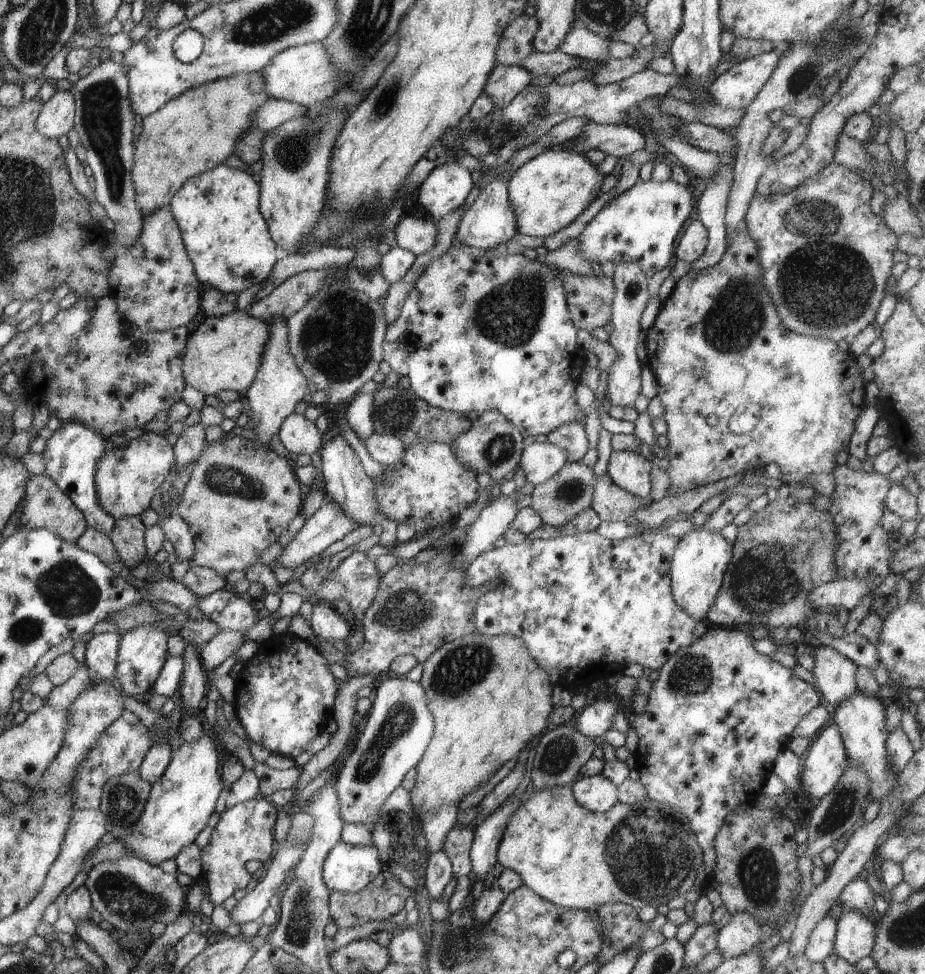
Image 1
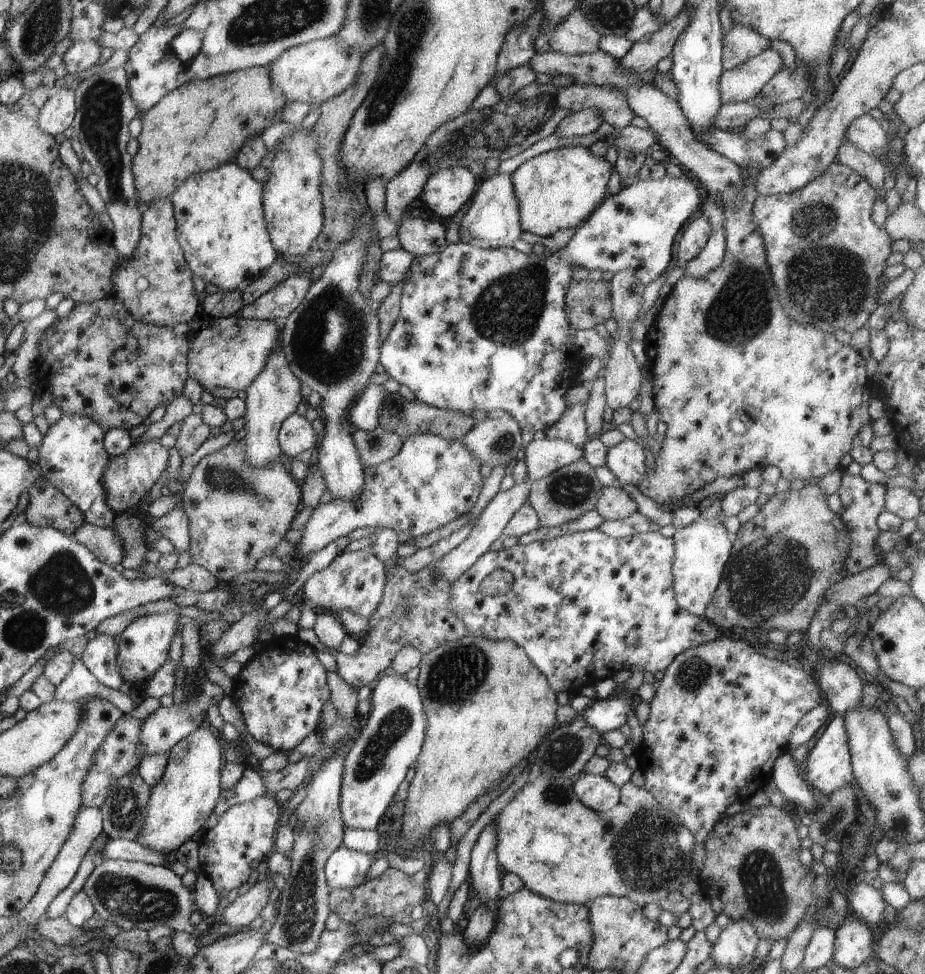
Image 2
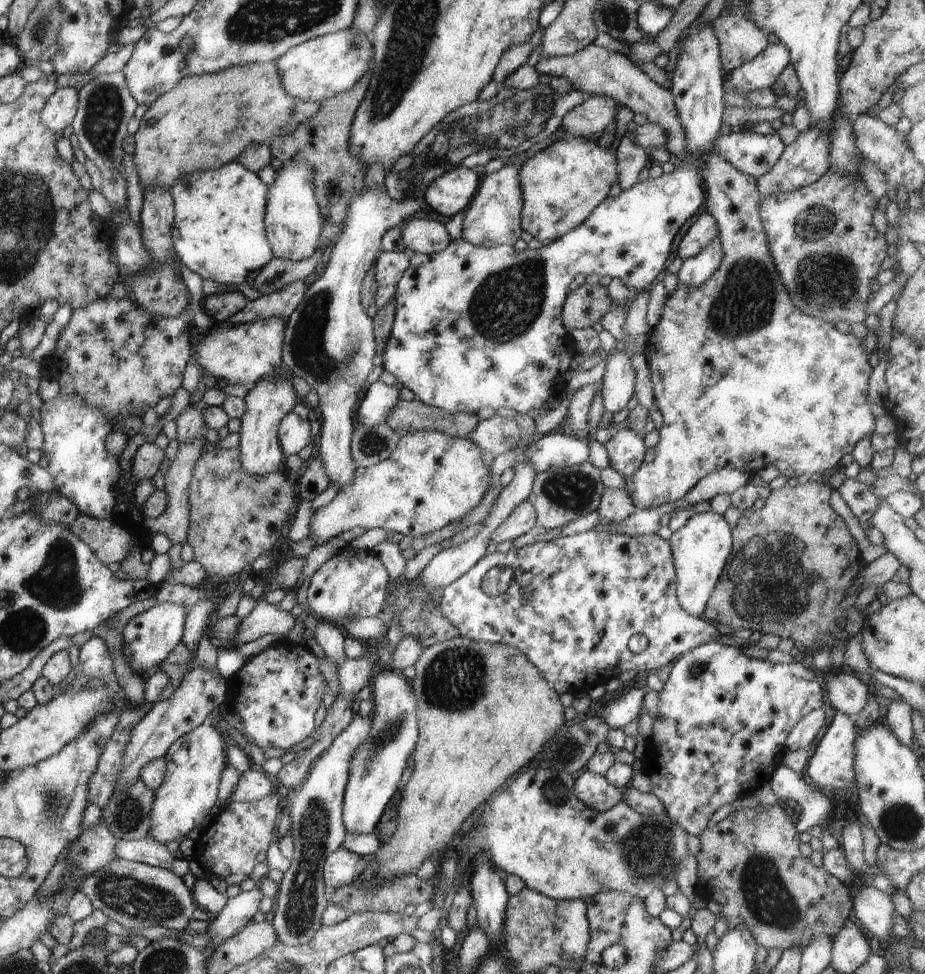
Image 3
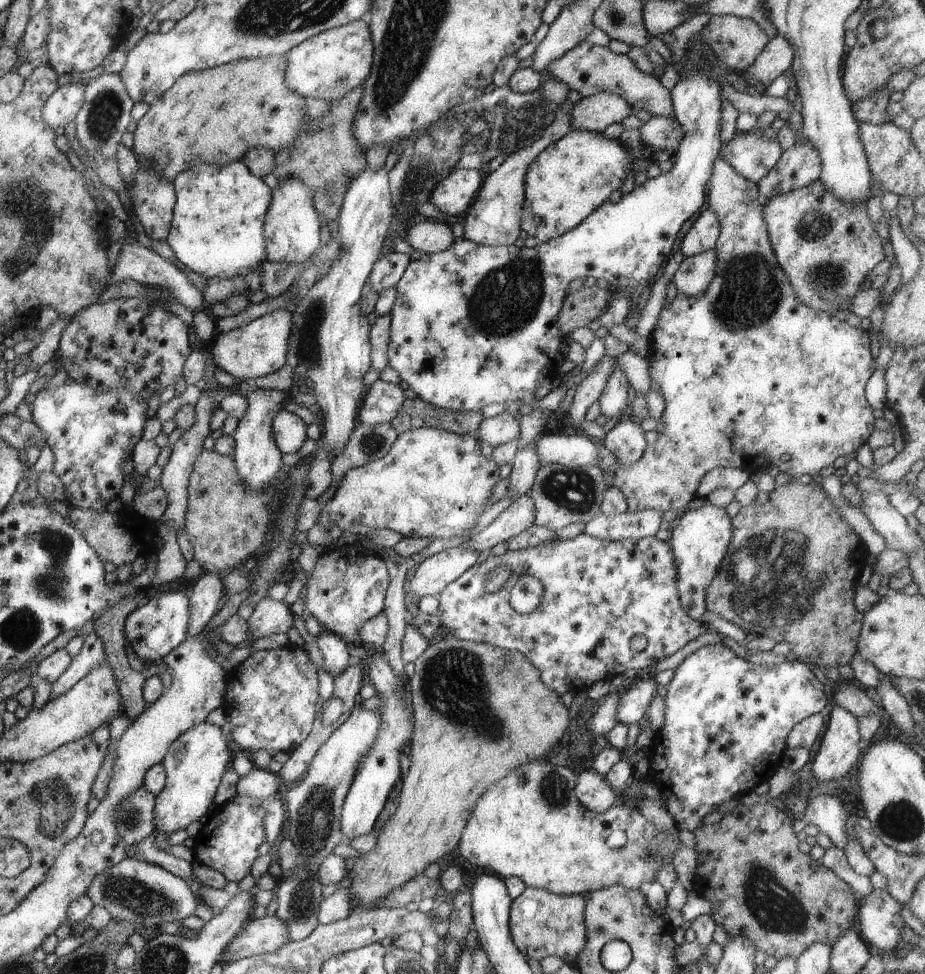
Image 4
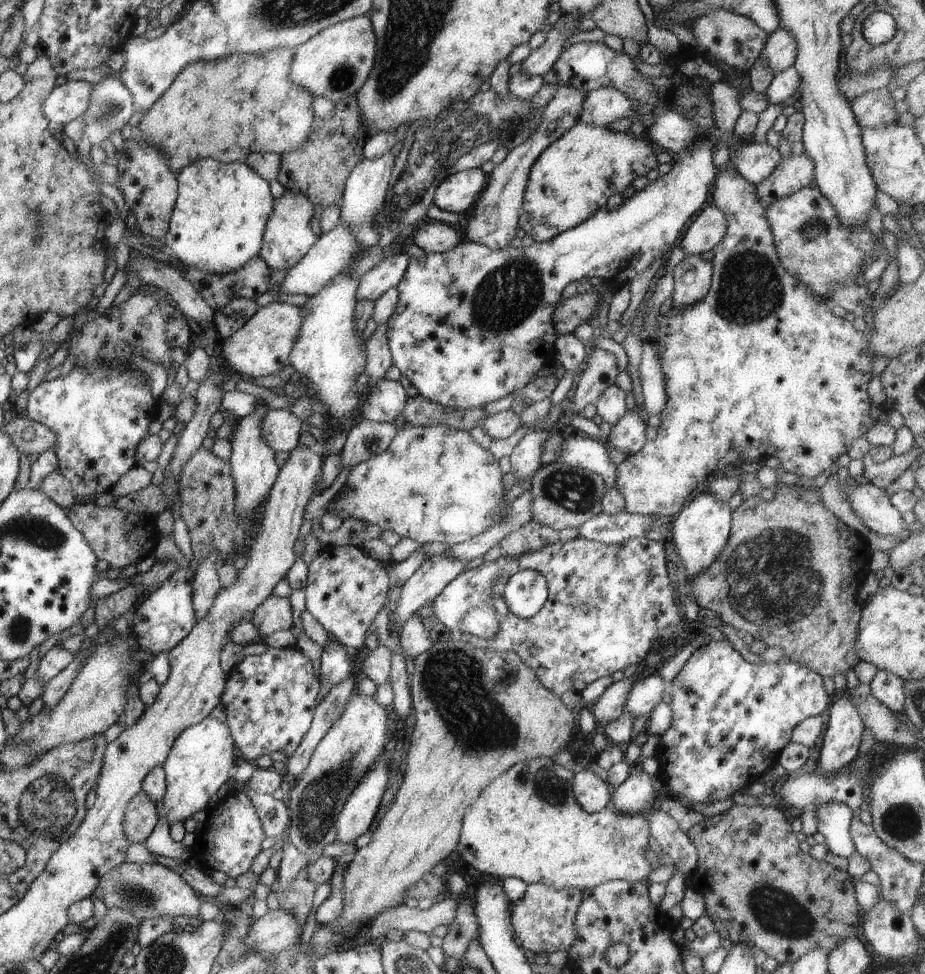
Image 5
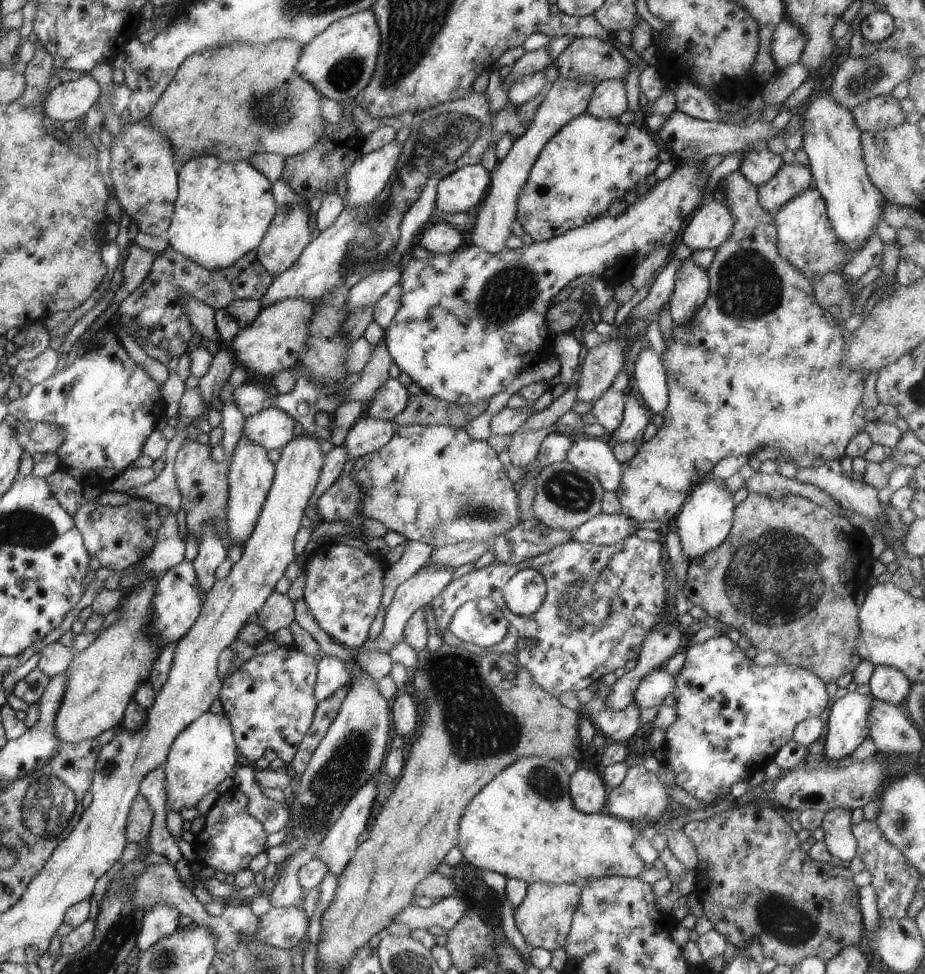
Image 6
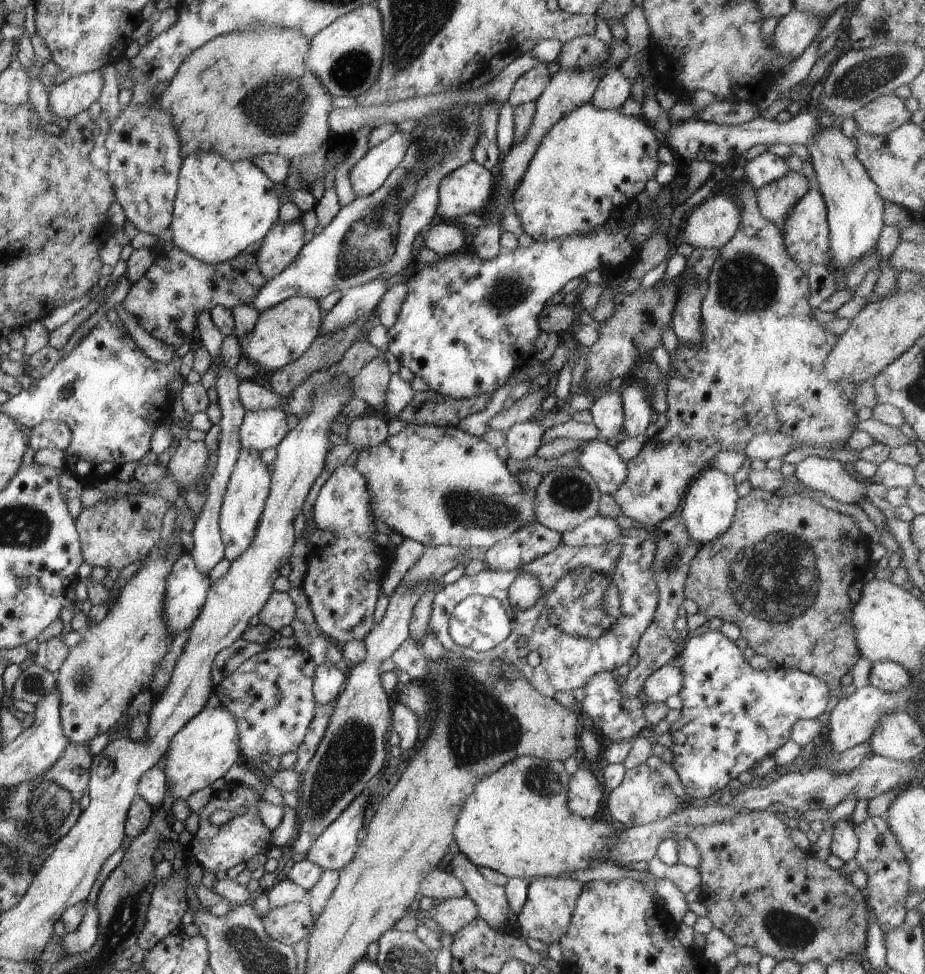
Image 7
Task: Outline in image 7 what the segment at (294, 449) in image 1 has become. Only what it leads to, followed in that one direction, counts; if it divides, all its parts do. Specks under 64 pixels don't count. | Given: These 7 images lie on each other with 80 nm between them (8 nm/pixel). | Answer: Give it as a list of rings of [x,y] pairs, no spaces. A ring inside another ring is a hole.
[[[264,409],[245,413],[239,430],[239,439],[242,449],[254,449],[261,453],[263,450],[276,448],[288,434],[286,413],[282,409]]]

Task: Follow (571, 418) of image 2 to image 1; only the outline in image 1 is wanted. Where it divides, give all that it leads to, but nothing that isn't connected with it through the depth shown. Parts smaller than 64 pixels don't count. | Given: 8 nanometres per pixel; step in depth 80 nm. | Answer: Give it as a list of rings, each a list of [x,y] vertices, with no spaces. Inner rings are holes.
[[[575,421],[549,432],[547,440],[567,452],[568,463],[580,463],[590,449],[585,425]]]

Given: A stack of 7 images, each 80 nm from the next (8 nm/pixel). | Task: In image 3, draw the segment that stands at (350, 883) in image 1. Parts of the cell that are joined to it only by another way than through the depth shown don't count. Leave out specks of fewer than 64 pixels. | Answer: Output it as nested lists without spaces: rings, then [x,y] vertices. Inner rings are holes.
[[[344,847],[328,855],[321,868],[325,885],[337,889],[353,883],[362,874],[358,872],[360,858],[359,854],[350,852]]]

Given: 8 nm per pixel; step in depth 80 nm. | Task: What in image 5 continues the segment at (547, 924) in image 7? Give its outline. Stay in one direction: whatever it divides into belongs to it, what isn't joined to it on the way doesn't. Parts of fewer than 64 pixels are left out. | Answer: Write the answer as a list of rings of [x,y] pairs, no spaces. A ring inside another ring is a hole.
[[[542,883],[528,885],[524,896],[512,903],[511,925],[515,941],[522,950],[546,955],[556,951],[569,952],[577,937],[575,918],[582,904],[582,891],[578,889],[555,889]]]

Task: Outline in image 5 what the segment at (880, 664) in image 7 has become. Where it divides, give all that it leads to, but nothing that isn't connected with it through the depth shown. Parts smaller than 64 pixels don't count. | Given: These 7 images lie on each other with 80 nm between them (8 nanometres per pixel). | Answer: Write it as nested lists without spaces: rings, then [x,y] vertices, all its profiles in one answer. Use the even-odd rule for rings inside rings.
[[[878,670],[870,683],[871,695],[892,712],[905,714],[905,680],[895,674]]]

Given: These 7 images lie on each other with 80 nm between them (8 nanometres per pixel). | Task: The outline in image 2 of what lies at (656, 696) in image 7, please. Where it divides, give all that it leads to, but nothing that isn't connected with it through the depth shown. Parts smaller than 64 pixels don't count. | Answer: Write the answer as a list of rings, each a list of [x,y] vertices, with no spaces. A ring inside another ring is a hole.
[[[632,696],[626,699],[597,698],[590,706],[584,709],[583,718],[585,724],[601,735],[605,732],[619,729],[626,723],[626,717],[635,708],[636,701]]]

